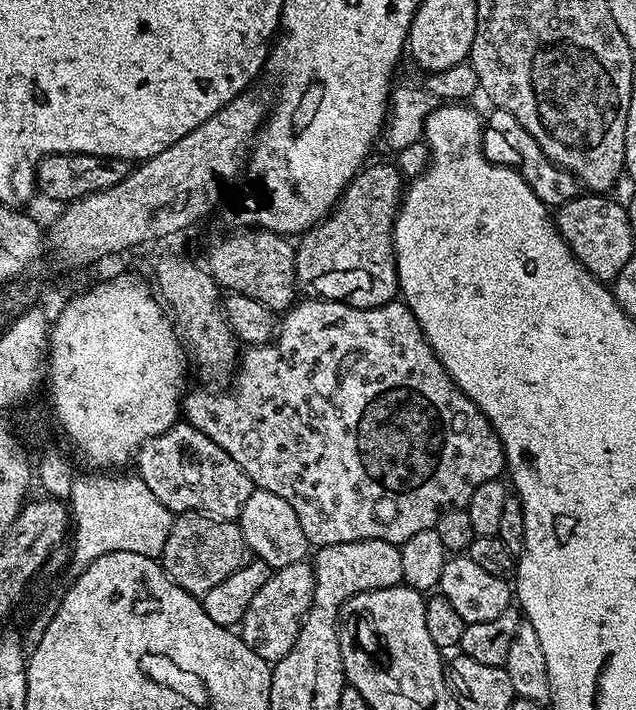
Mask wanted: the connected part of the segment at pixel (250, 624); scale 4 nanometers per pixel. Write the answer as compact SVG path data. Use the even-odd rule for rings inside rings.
M299 560L290 566L275 569L272 576L258 590L258 595L250 602L246 614L238 625L238 634L258 654L258 658L269 662L282 659L290 654L290 646L298 638L298 630L310 610L310 602L314 602L314 574L311 563Z

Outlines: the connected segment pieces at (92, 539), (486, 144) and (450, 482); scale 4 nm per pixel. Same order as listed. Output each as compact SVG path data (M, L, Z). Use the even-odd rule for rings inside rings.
M92 470L89 476L77 475L72 486L70 497L70 566L72 564L73 577L80 576L90 562L102 558L102 554L114 554L115 552L129 552L130 554L146 554L158 558L166 546L166 538L170 538L170 530L174 513L154 494L150 494L150 488L146 482L142 482L139 475L120 476L124 474L109 474L107 471Z
M493 107L491 111L482 124L482 147L485 158L491 164L505 164L508 168L516 169L530 186L530 190L534 190L534 194L538 194L540 201L547 204L549 209L555 210L563 206L567 200L573 200L578 195L577 180L566 169L559 168L550 158L546 158L542 146L534 142L530 130L526 130L522 122L514 118L514 114L498 107Z
M301 299L283 313L274 342L243 349L231 380L232 389L229 392L207 392L204 388L196 388L192 392L191 389L182 400L183 419L206 434L206 438L222 446L222 450L226 450L226 454L230 454L237 466L252 479L256 488L270 490L270 494L286 498L286 502L294 506L294 514L298 514L298 522L302 522L302 534L306 534L309 545L312 546L359 540L381 540L401 546L419 531L435 529L443 512L467 506L470 494L474 494L474 490L482 486L482 482L497 479L506 468L504 448L500 445L491 422L448 376L448 371L428 345L414 314L403 302L384 304L381 308L353 308L340 300Z

